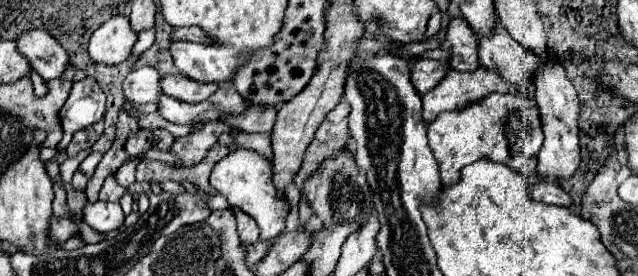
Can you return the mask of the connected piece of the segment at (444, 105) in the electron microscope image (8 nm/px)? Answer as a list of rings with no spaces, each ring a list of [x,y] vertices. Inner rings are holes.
[[[450,67],[440,85],[422,97],[422,117],[430,125],[442,111],[458,111],[490,93],[508,91],[508,83],[496,71],[480,67],[474,73],[460,73]]]

